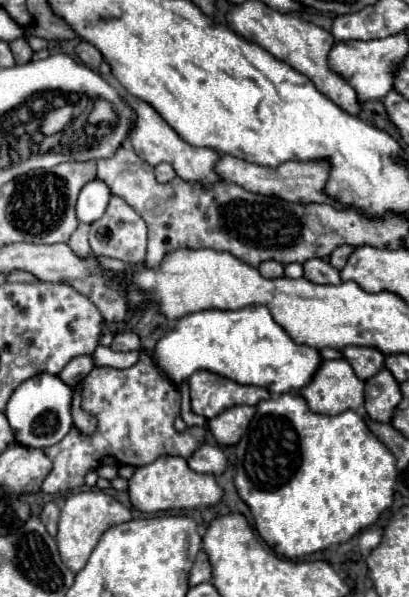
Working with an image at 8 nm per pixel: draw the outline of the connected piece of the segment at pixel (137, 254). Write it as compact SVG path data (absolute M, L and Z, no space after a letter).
M111 197L105 215L91 223L89 245L95 255L113 257L125 263L143 263L147 249L147 225L129 205L125 205L125 201L121 201L121 197Z

